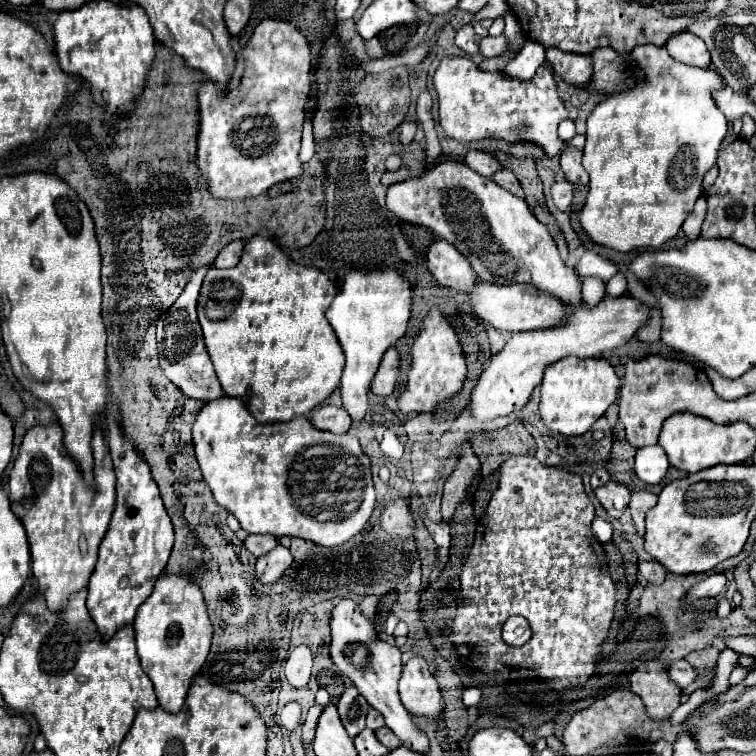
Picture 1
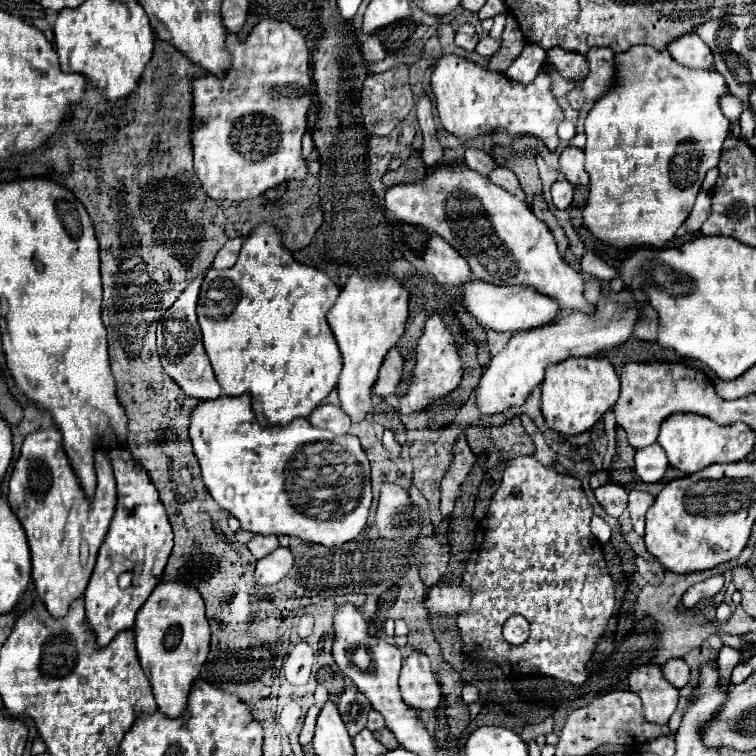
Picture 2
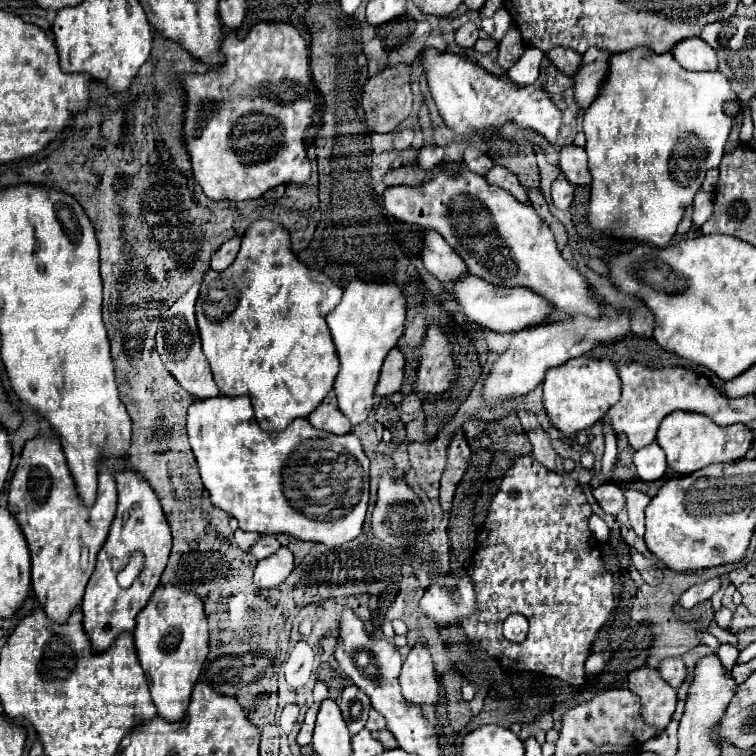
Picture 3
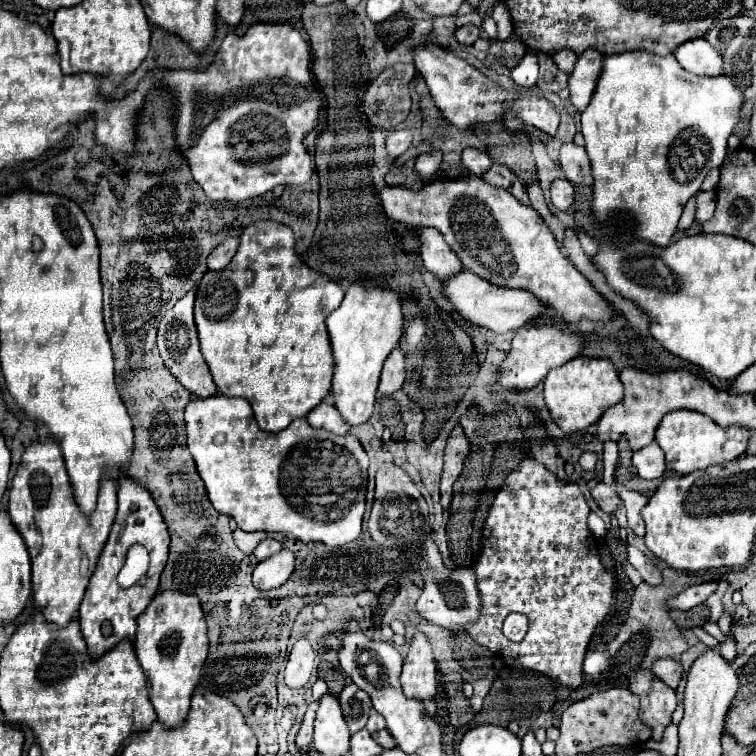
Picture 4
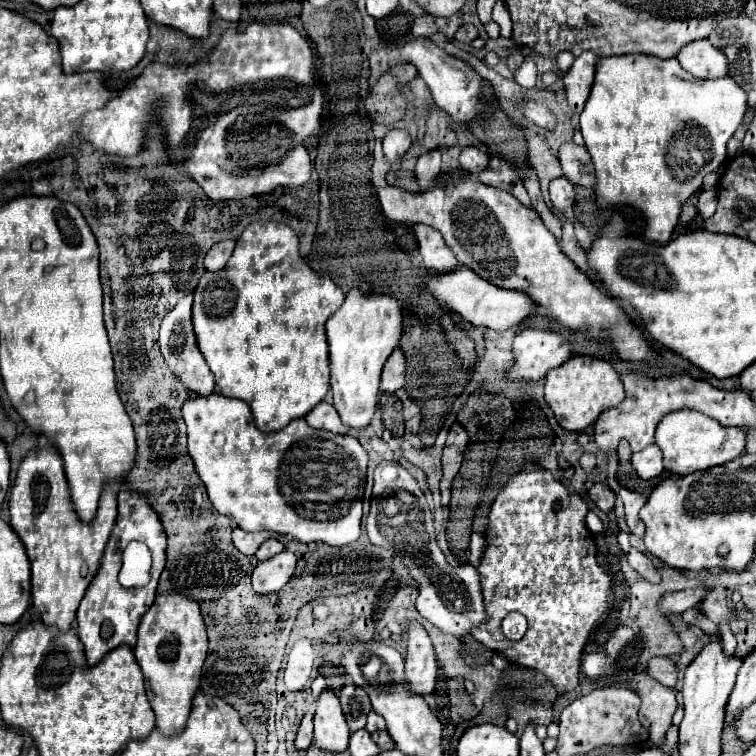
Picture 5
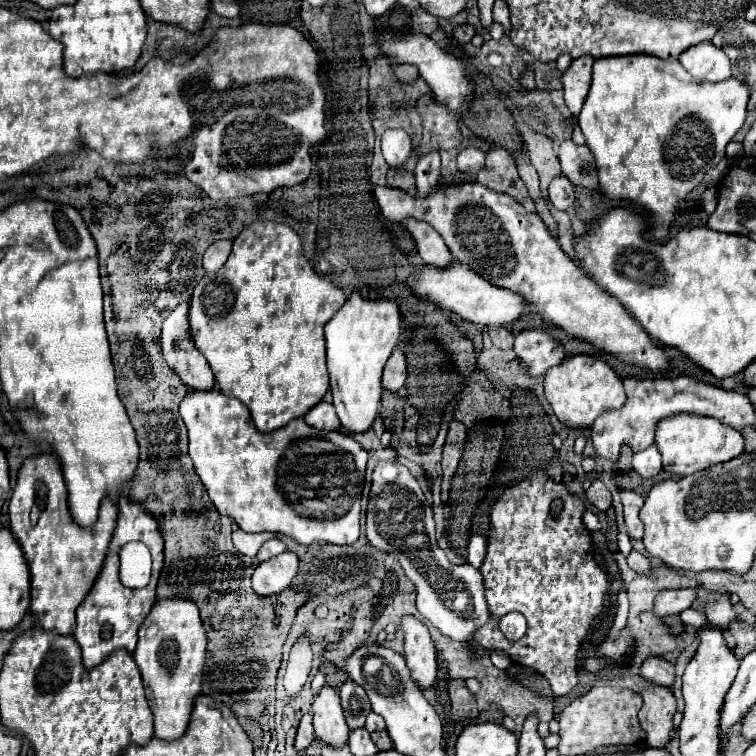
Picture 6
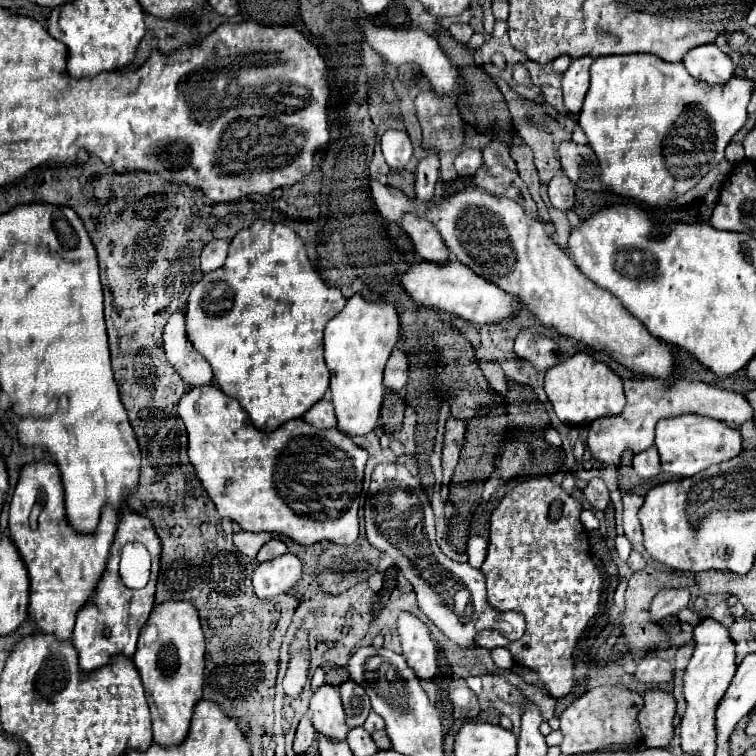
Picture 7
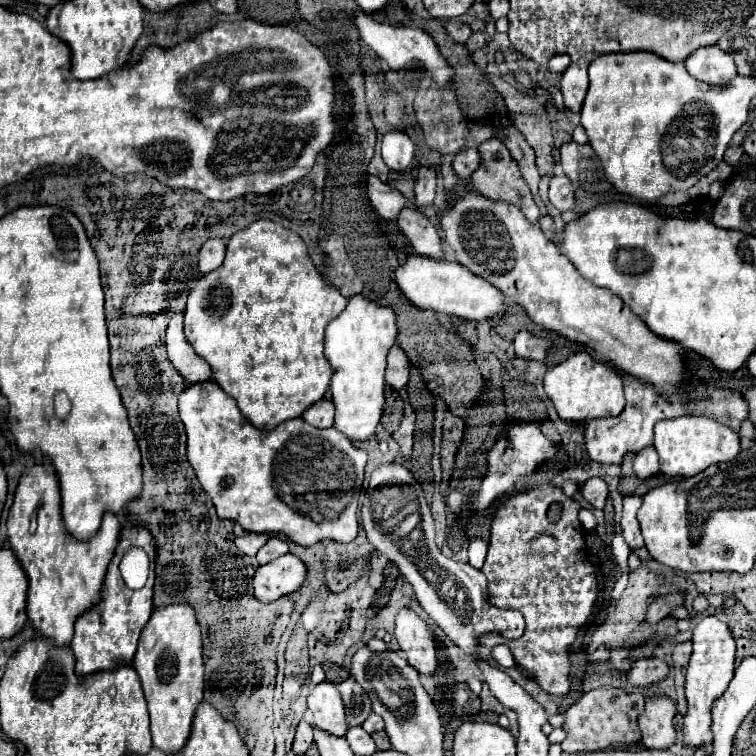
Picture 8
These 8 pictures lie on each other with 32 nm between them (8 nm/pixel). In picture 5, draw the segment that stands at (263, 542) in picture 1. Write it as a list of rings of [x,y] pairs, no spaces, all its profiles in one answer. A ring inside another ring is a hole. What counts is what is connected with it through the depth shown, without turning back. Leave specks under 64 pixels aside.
[[[270,538],[270,540],[266,540],[266,542],[258,548],[256,558],[258,558],[260,562],[264,562],[264,560],[268,560],[268,558],[280,554],[282,550],[284,550],[284,544],[282,544],[280,540],[276,540],[276,538]]]

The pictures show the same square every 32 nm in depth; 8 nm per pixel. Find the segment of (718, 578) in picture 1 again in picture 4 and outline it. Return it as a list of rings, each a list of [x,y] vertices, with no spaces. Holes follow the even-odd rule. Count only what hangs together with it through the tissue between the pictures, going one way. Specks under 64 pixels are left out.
[[[714,582],[694,584],[694,586],[686,588],[680,596],[674,596],[672,600],[668,600],[668,608],[672,608],[672,610],[690,610],[690,608],[702,604],[714,590],[716,590]]]

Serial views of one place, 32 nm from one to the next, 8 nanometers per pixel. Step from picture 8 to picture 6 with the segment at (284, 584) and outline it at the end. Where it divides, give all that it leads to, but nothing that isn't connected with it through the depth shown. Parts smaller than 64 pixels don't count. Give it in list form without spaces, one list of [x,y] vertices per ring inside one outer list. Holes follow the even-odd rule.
[[[292,552],[274,556],[268,562],[258,564],[252,574],[252,588],[258,596],[276,596],[282,590],[288,590],[298,576],[300,560]]]

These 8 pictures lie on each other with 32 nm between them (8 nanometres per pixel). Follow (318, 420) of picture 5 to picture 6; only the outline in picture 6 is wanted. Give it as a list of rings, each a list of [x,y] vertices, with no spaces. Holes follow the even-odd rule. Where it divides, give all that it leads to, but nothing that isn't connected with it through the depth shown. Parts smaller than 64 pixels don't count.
[[[322,400],[314,408],[310,408],[308,414],[304,416],[304,420],[310,426],[318,428],[318,430],[342,430],[340,420],[338,420],[338,416],[334,412],[334,406],[330,402],[326,402],[326,400]]]

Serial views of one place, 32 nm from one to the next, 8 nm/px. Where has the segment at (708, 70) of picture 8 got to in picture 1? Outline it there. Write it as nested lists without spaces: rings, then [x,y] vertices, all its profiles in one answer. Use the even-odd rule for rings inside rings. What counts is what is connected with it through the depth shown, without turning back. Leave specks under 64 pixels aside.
[[[682,32],[682,34],[672,36],[666,42],[666,50],[674,56],[674,60],[688,64],[688,66],[708,68],[712,64],[712,56],[710,56],[704,40],[690,34],[690,32]]]

